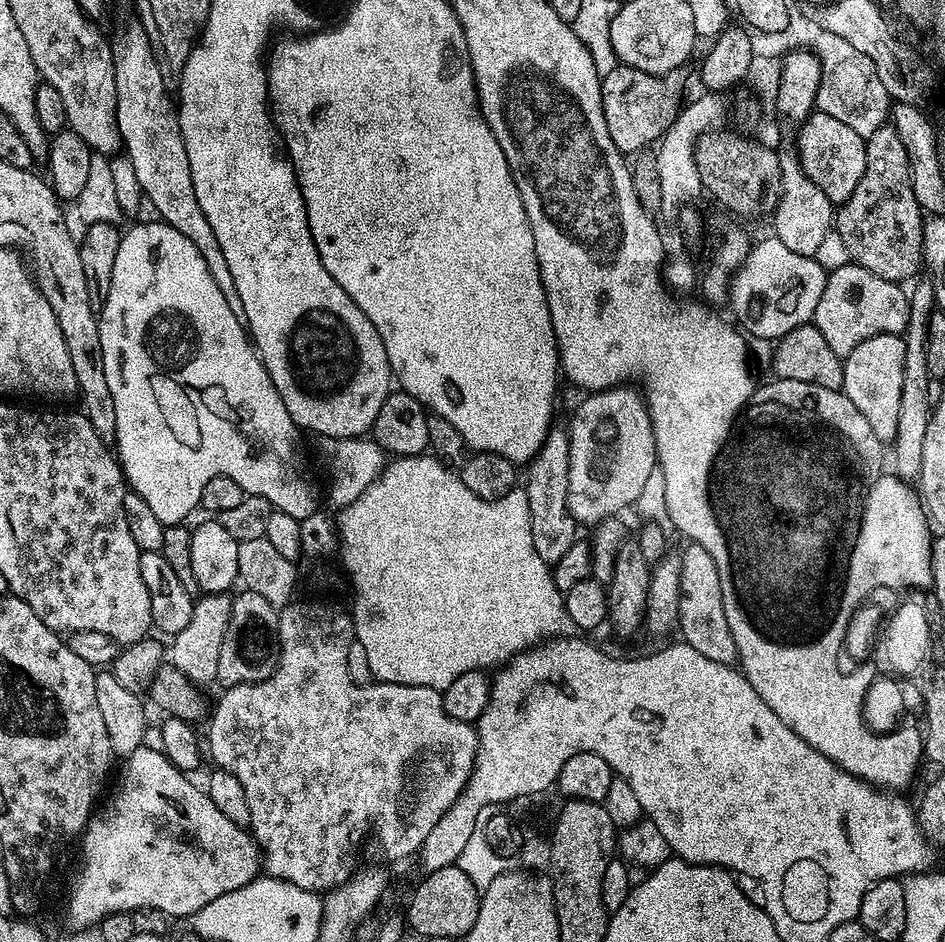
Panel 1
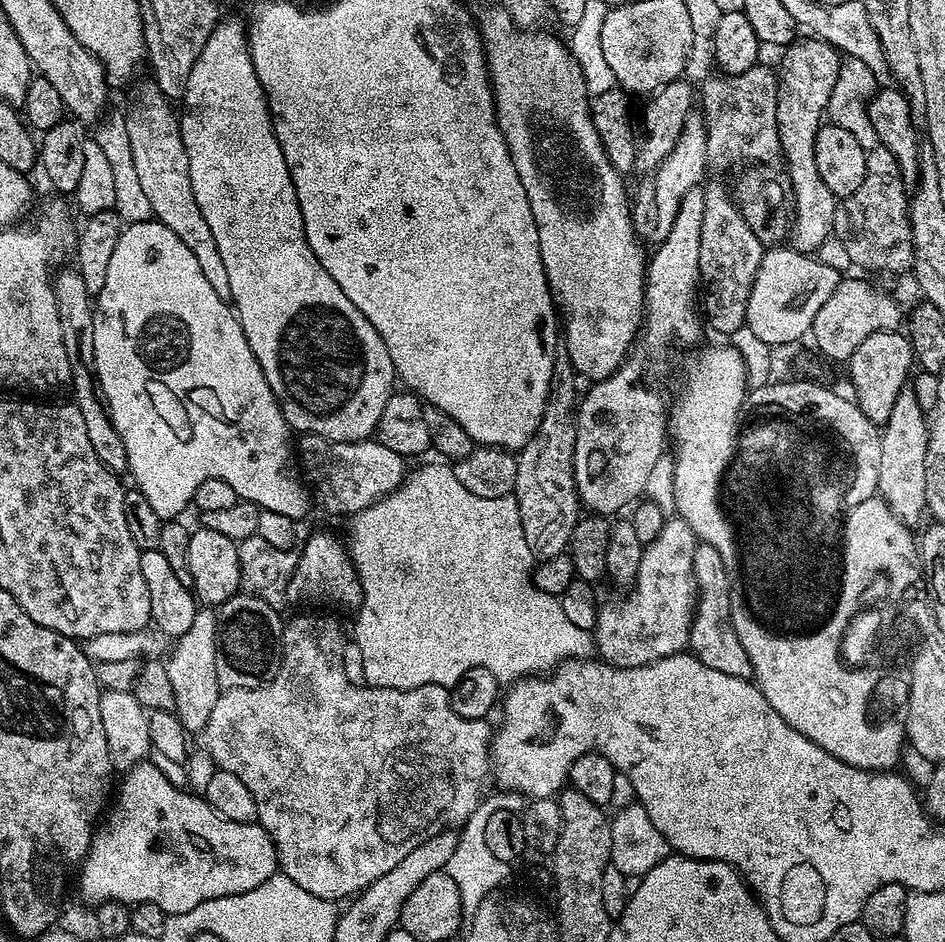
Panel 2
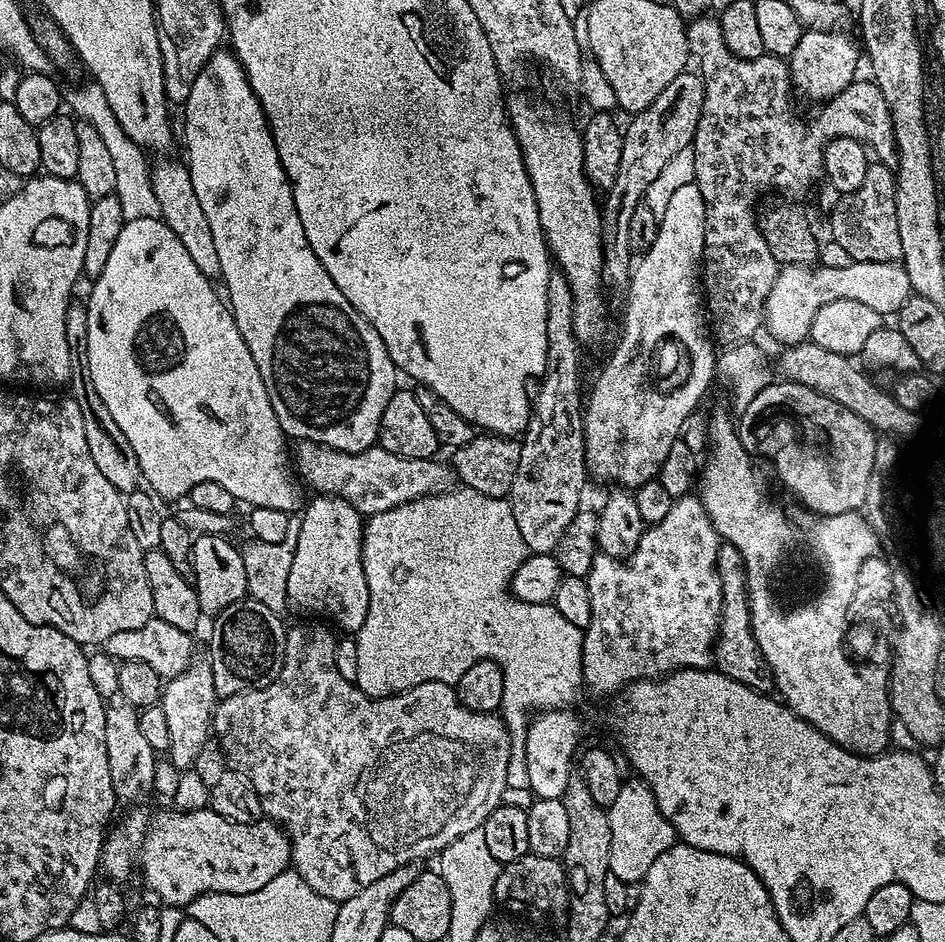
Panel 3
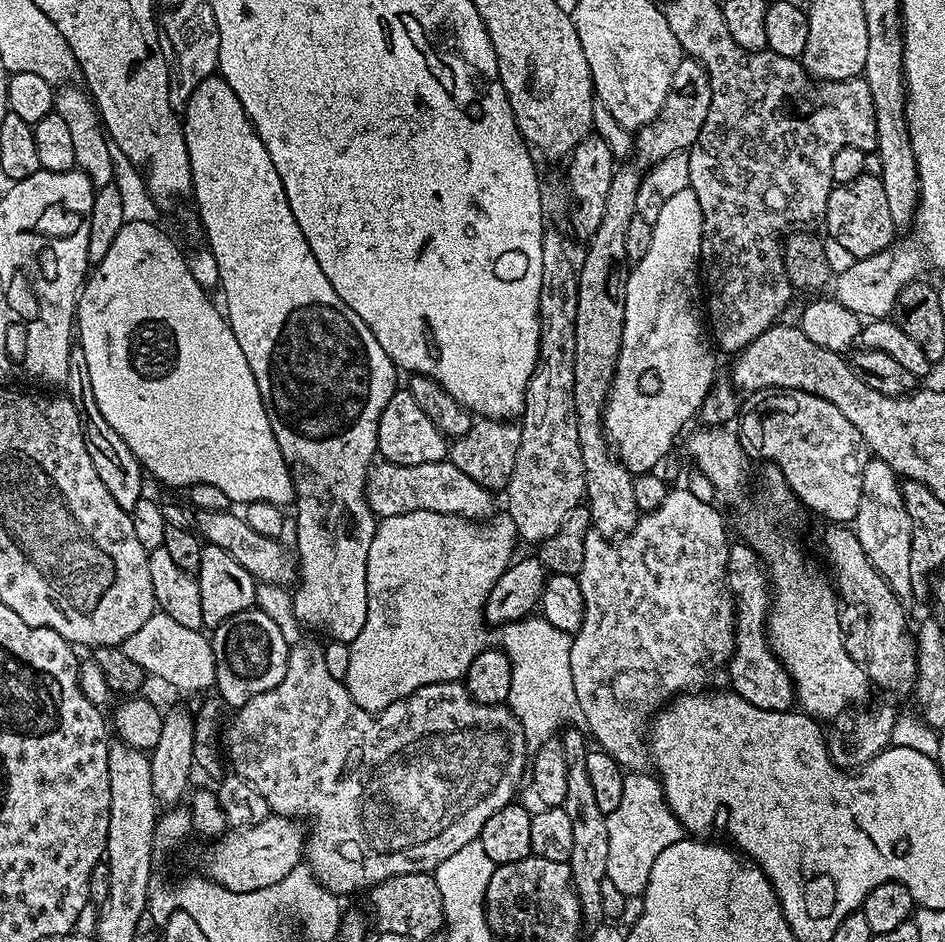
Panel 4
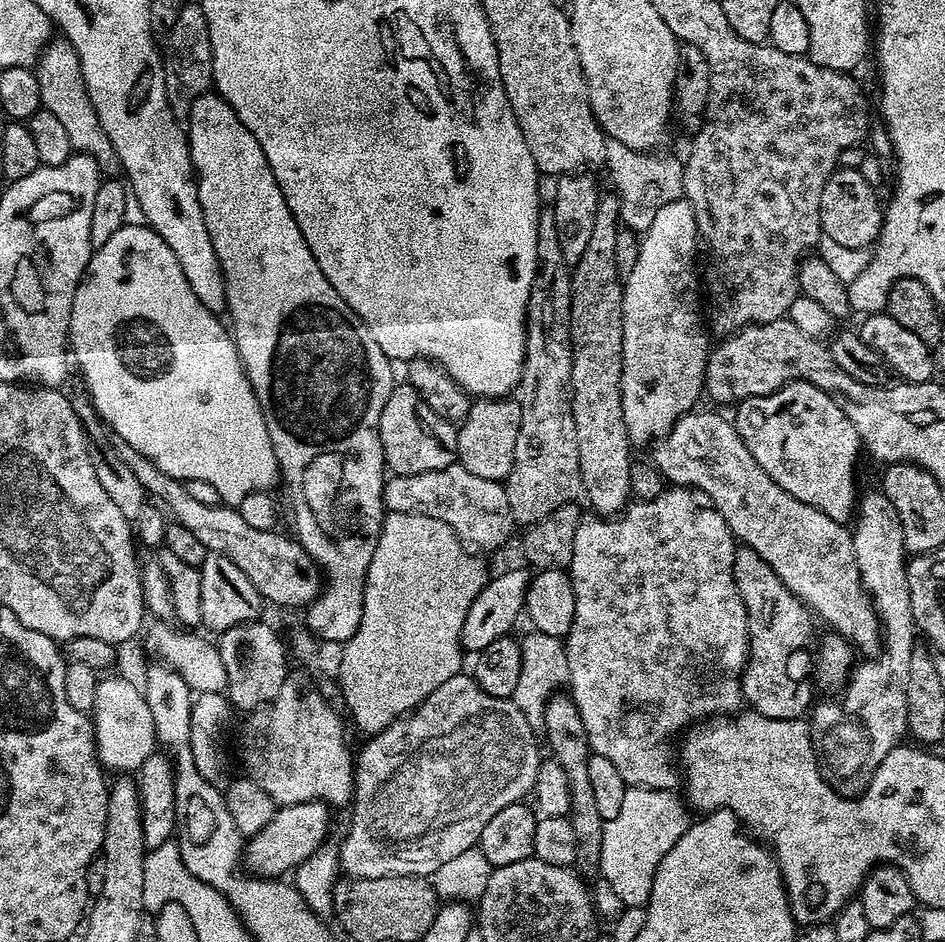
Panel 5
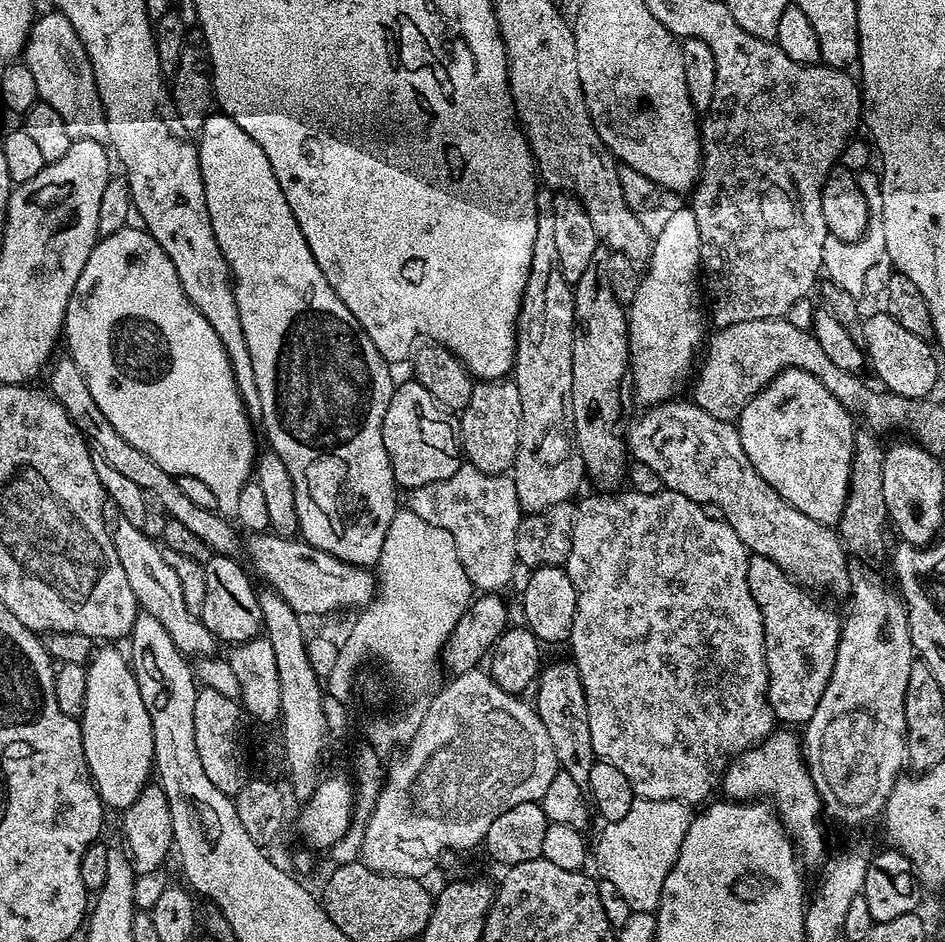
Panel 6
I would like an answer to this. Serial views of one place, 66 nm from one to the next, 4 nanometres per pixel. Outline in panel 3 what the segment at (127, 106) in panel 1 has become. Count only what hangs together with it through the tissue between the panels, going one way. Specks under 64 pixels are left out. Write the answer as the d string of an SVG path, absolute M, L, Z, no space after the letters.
M187 163L160 164L150 172L154 198L158 200L161 214L159 219L164 221L174 234L178 234L178 242L186 246L190 258L204 277L215 281L220 274L218 250L214 246L214 234L210 234L210 222L206 222L206 214L198 203L198 194L194 194L194 182L190 182Z

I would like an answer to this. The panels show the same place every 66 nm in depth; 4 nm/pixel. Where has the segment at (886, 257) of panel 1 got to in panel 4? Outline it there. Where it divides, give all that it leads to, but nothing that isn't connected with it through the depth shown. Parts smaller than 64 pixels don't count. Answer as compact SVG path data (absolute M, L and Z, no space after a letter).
M862 175L849 184L836 184L828 193L828 205L822 217L828 223L827 235L857 258L873 256L886 250L897 239L898 229L890 218L886 190L879 175Z

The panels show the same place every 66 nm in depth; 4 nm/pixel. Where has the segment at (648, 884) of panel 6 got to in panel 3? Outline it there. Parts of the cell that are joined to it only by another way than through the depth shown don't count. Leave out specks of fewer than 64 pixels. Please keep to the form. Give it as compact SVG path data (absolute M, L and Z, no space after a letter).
M628 778L618 792L617 801L606 810L610 822L609 871L625 883L643 881L658 856L675 844L677 834L654 802L653 792L640 778Z

